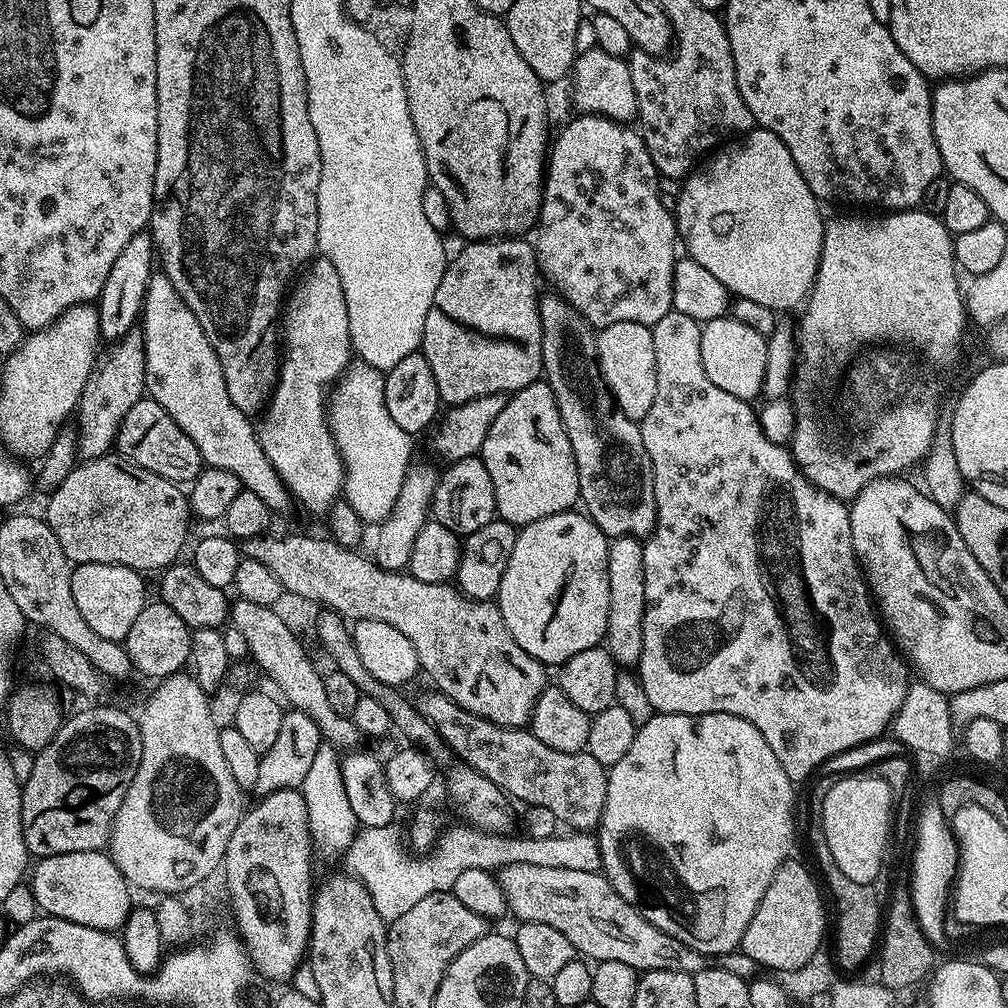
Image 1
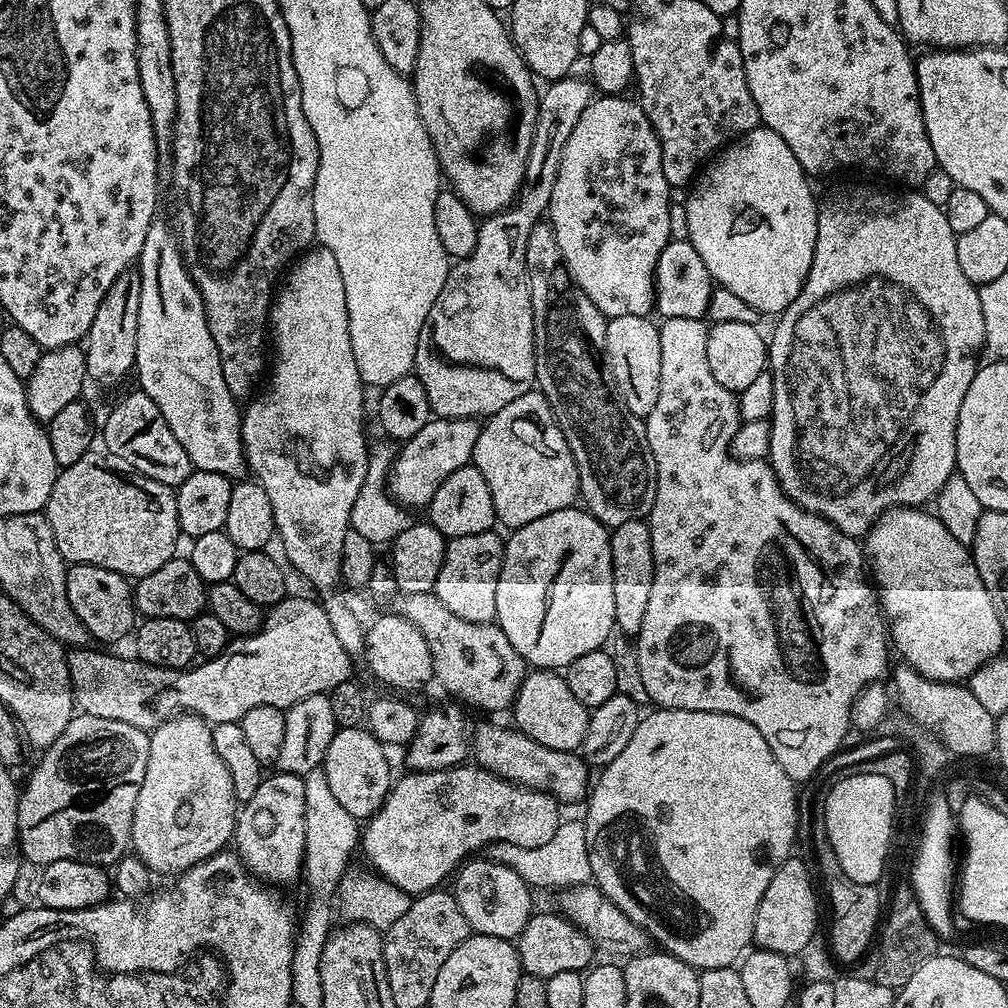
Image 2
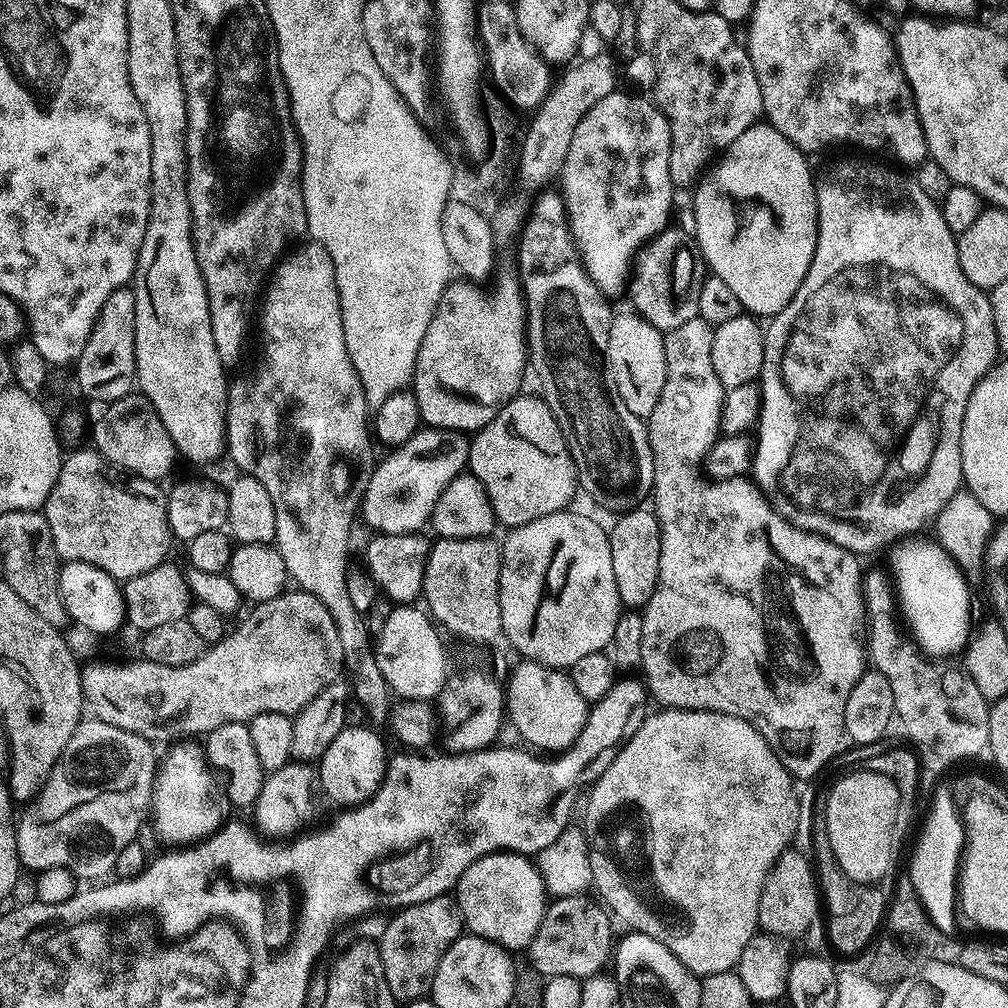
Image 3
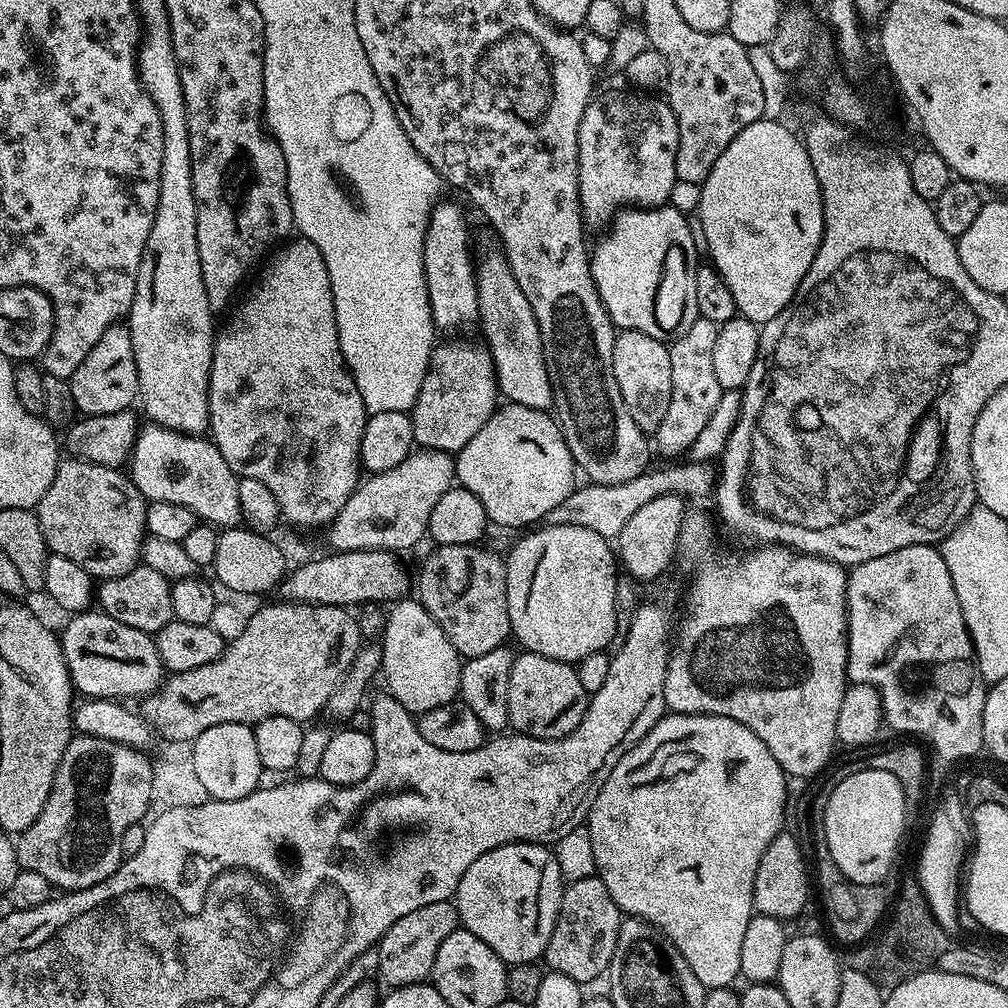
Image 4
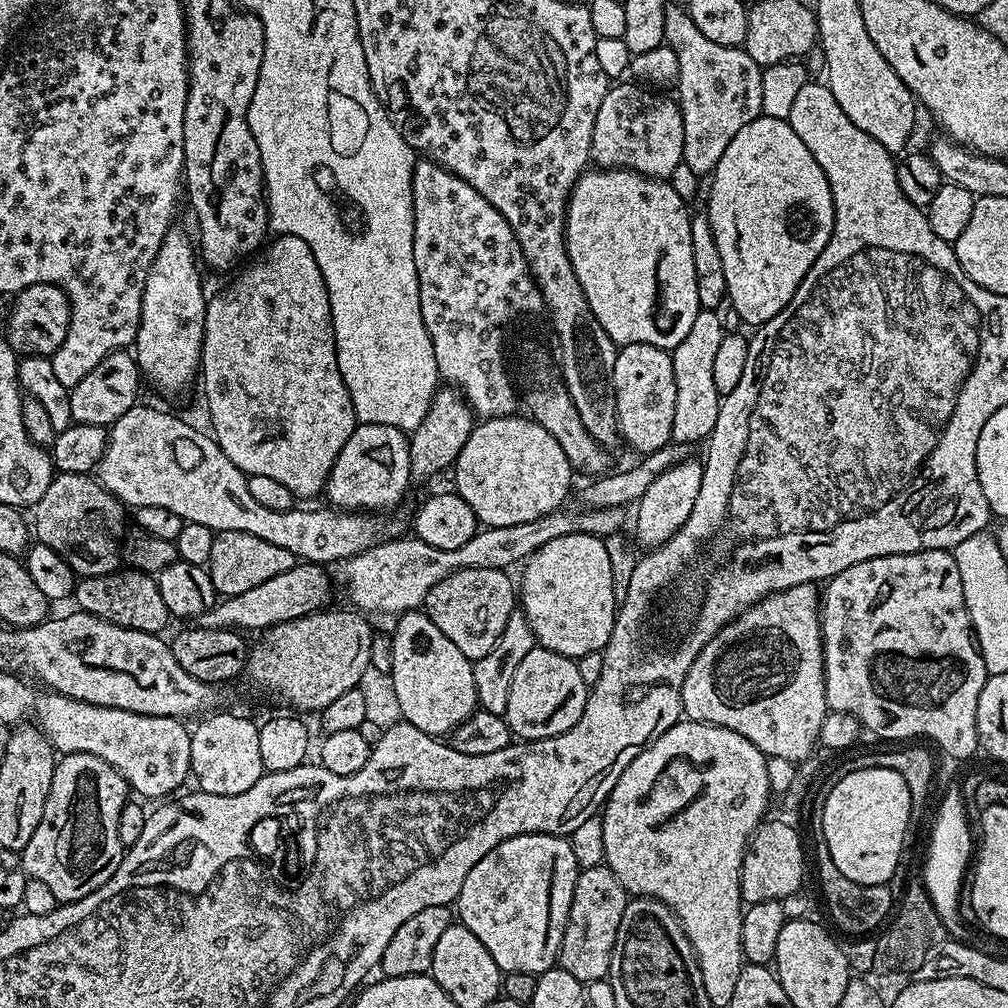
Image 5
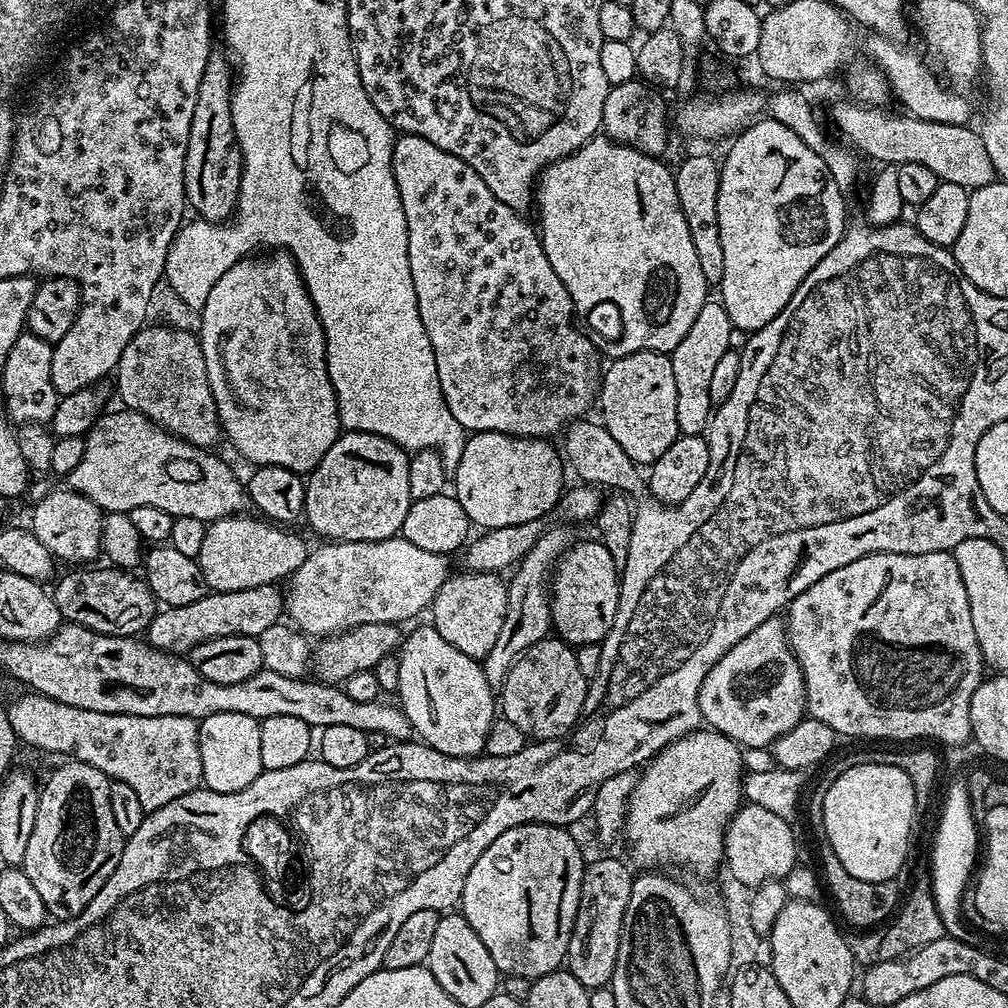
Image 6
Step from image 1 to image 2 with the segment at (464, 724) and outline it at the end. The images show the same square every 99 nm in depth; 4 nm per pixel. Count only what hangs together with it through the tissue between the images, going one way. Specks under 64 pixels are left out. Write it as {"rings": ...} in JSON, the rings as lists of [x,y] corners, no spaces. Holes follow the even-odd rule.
{"rings":[[[482,722],[477,727],[475,725],[470,738],[470,752],[479,767],[520,787],[545,791],[562,804],[580,799],[583,801],[590,790],[590,766],[579,753],[542,746],[517,728],[508,730],[492,722]]]}

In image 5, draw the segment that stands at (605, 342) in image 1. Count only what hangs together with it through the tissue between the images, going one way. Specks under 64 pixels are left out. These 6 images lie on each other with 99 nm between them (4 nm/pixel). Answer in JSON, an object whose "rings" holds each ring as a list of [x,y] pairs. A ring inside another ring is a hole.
{"rings":[[[626,344],[617,351],[612,375],[616,413],[620,423],[620,434],[623,443],[628,443],[639,454],[662,450],[662,446],[673,443],[672,426],[674,424],[674,366],[671,355],[665,349],[649,344]]]}

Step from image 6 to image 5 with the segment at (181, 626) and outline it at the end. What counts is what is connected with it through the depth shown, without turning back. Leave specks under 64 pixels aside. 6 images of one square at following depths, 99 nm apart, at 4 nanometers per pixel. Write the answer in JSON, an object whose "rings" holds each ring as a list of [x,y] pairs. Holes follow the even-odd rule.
{"rings":[[[298,562],[290,570],[286,570],[286,574],[277,574],[276,577],[261,582],[259,586],[246,590],[246,594],[223,597],[213,608],[206,610],[206,614],[199,616],[199,627],[267,630],[275,624],[297,620],[311,612],[327,609],[328,599],[332,596],[332,584],[324,572],[327,571],[319,564]]]}

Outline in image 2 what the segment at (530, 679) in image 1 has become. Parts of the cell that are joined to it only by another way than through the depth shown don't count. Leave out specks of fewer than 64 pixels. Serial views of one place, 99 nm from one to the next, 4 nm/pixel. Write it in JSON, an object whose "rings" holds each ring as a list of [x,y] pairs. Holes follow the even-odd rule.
{"rings":[[[435,591],[422,594],[406,592],[396,602],[395,615],[418,626],[418,630],[422,630],[422,638],[426,638],[426,646],[430,646],[435,683],[453,692],[457,696],[453,697],[465,705],[473,704],[488,712],[511,709],[526,675],[526,661],[520,657],[518,650],[514,650],[514,646],[510,646],[510,638],[506,638],[499,624],[466,622],[466,618],[450,614],[450,610],[446,610],[446,606],[442,606],[436,597]]]}

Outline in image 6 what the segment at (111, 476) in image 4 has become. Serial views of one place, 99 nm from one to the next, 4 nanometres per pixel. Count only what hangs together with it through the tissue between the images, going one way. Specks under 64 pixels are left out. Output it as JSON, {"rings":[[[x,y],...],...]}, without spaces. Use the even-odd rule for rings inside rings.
{"rings":[[[61,486],[57,490],[49,490],[41,500],[35,501],[32,507],[32,524],[30,530],[50,550],[50,554],[57,561],[69,560],[69,565],[84,566],[97,555],[101,555],[102,549],[102,522],[105,513],[90,498],[72,491],[67,486]]]}

